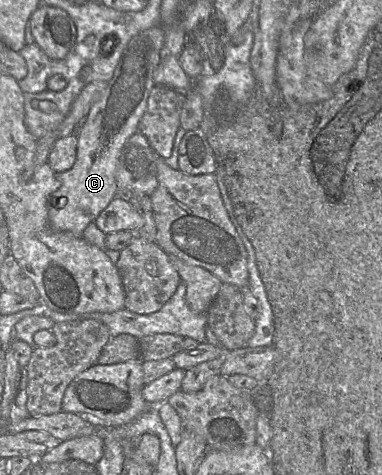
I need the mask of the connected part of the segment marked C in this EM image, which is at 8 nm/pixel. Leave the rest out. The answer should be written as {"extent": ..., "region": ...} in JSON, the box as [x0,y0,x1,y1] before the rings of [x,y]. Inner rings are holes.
{"extent":[48,24,164,236],"region":[[[159,24],[139,32],[125,47],[113,77],[81,124],[74,165],[69,170],[56,172],[61,185],[48,199],[48,218],[53,229],[82,236],[87,225],[95,221],[117,196],[115,175],[118,159],[128,138],[139,131],[149,93],[155,85],[153,73],[160,63],[164,41],[164,29]]]}

